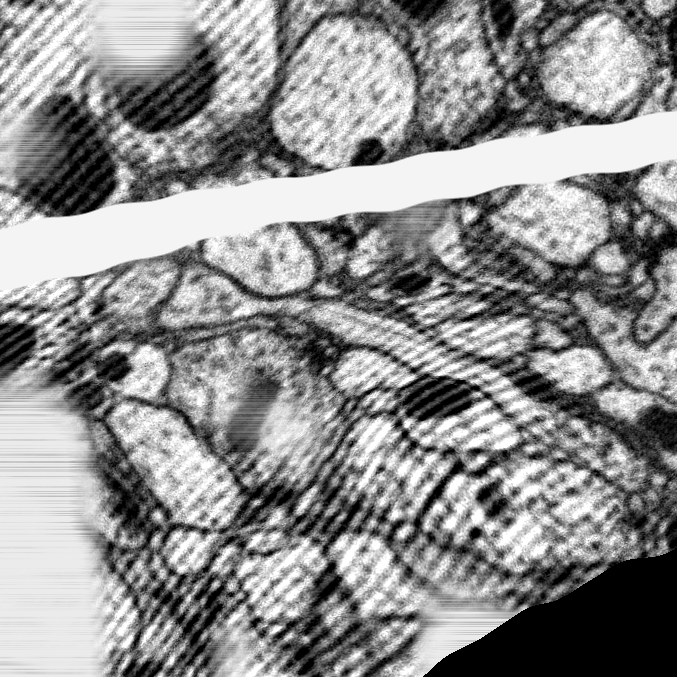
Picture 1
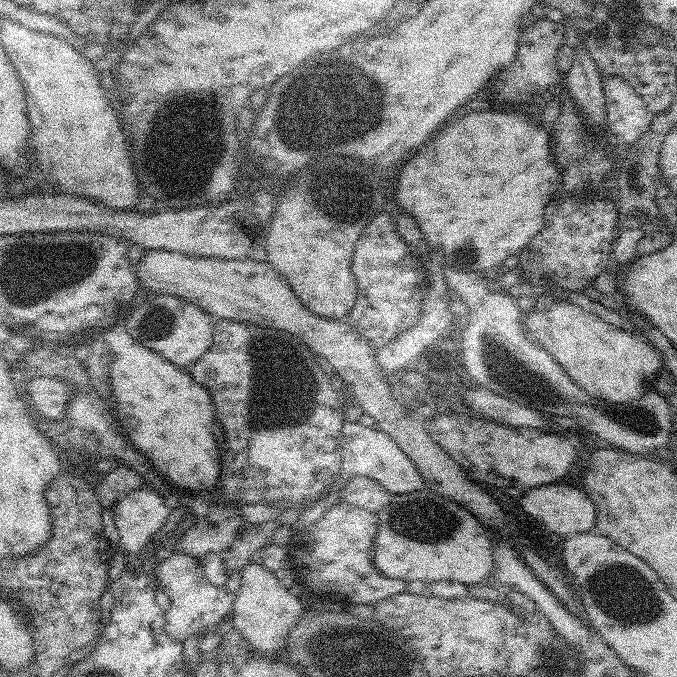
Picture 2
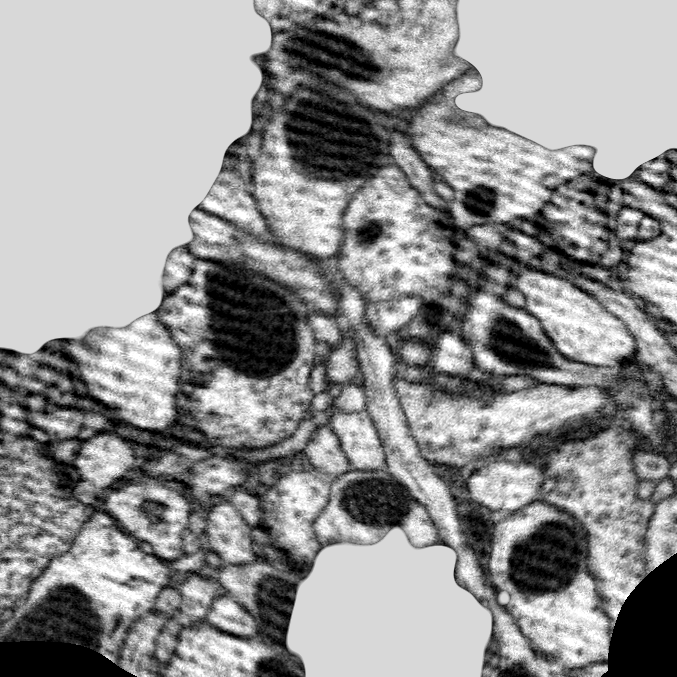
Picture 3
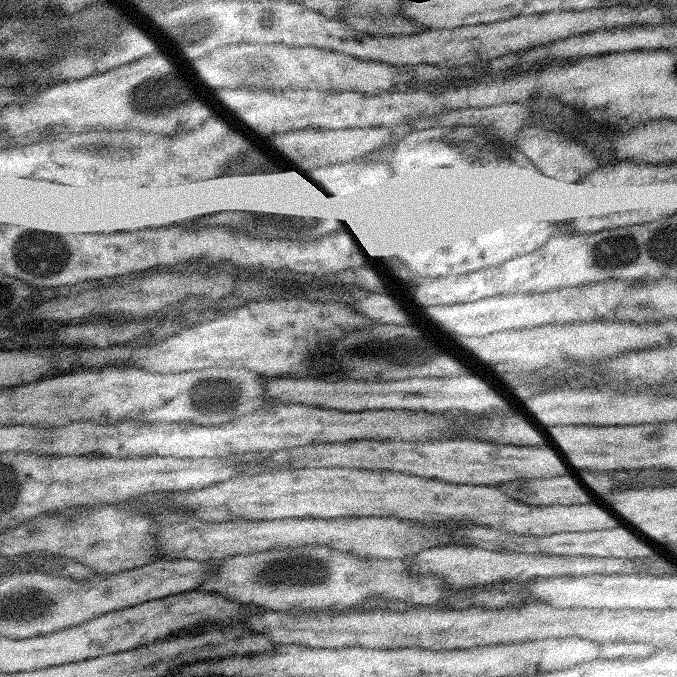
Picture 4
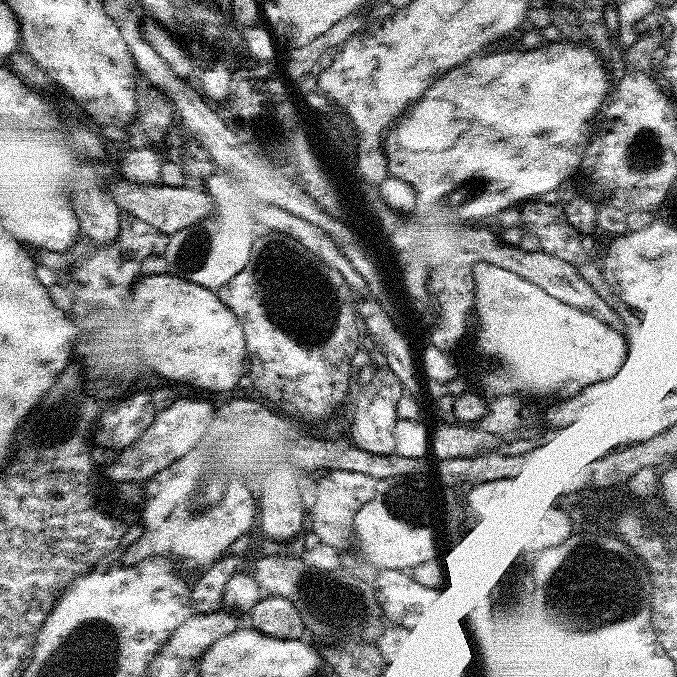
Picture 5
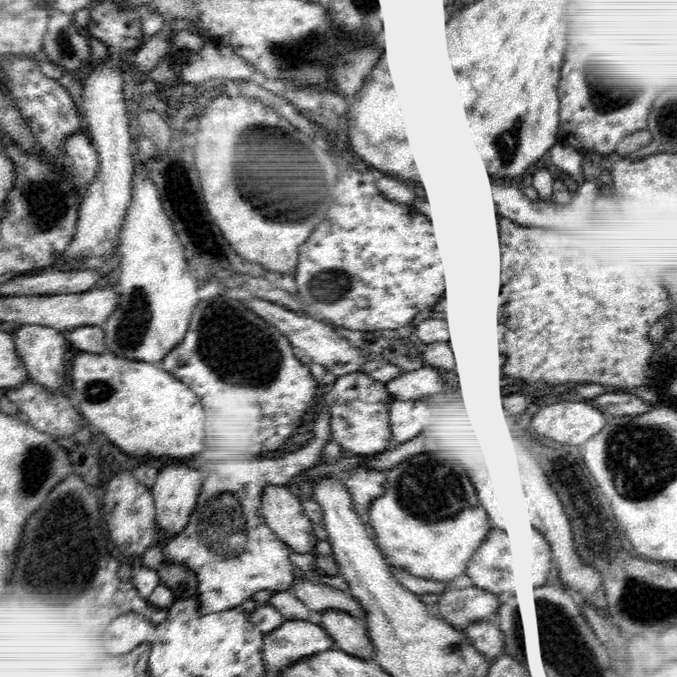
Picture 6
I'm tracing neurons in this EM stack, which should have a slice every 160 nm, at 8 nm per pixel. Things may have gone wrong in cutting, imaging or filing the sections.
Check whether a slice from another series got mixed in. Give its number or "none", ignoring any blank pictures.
4

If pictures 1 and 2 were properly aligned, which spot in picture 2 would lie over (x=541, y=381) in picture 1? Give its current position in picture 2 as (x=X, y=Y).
(x=533, y=522)

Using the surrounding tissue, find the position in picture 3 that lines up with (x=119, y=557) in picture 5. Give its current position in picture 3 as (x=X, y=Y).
(x=88, y=530)

